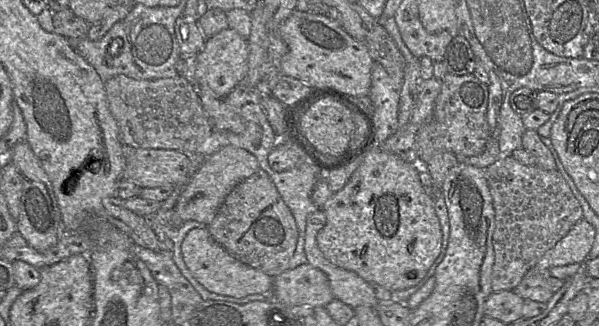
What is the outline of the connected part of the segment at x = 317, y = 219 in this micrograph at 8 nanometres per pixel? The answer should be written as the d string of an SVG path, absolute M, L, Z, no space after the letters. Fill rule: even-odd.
M318 209L307 216L304 239L307 263L326 274L334 299L353 309L358 306L376 308L378 300L371 284L355 272L333 265L318 248L316 237L325 223L326 216L322 209Z

